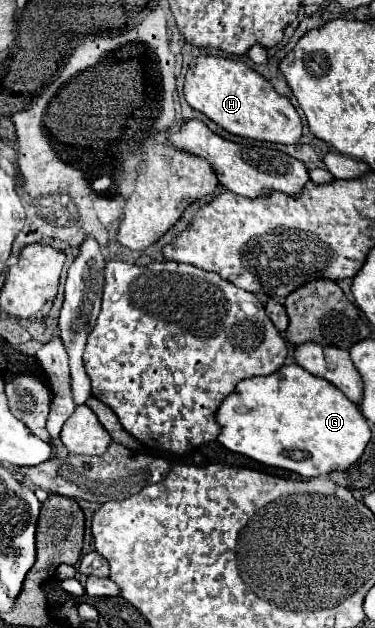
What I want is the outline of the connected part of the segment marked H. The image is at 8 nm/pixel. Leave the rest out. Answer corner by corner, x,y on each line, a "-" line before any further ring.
199,56
185,74
185,100
223,130
253,140
295,144
301,138
301,118
289,98
279,96
271,82
237,58

